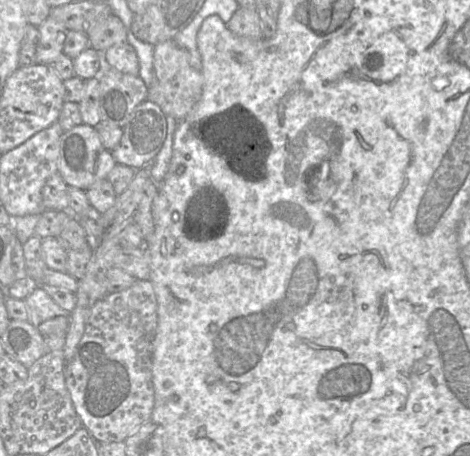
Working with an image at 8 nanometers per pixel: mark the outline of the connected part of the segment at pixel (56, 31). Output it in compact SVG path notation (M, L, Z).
M50 16L37 28L39 36L36 47L36 63L51 65L63 54L63 45L68 30Z

